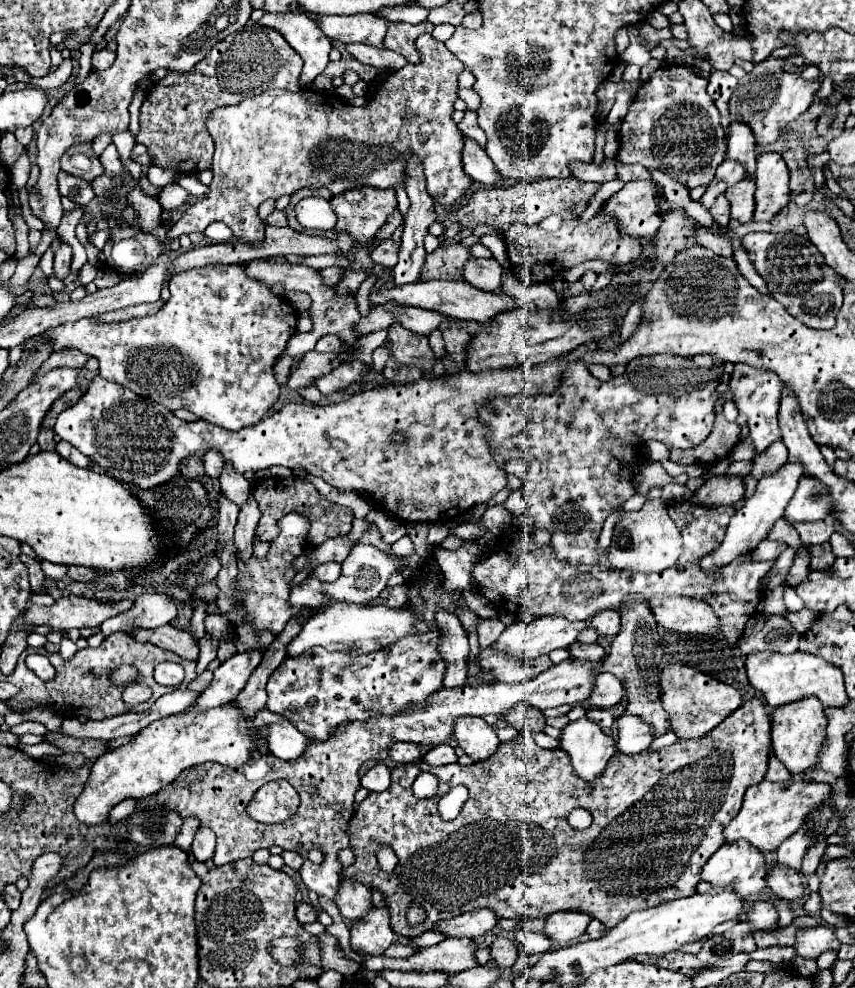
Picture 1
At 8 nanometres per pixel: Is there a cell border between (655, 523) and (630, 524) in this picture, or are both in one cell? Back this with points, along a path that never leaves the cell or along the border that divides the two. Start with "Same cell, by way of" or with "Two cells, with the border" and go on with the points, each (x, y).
Same cell, by way of (642, 527)

